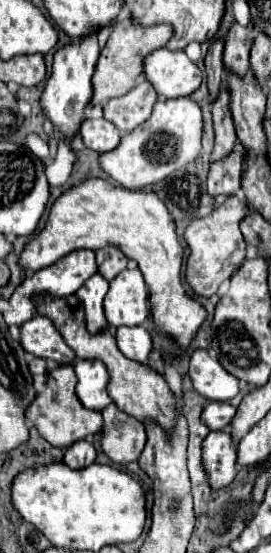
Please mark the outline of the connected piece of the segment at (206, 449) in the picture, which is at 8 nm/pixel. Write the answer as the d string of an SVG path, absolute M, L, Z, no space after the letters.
M210 431L202 441L202 463L212 491L228 487L236 477L236 449L228 431Z

